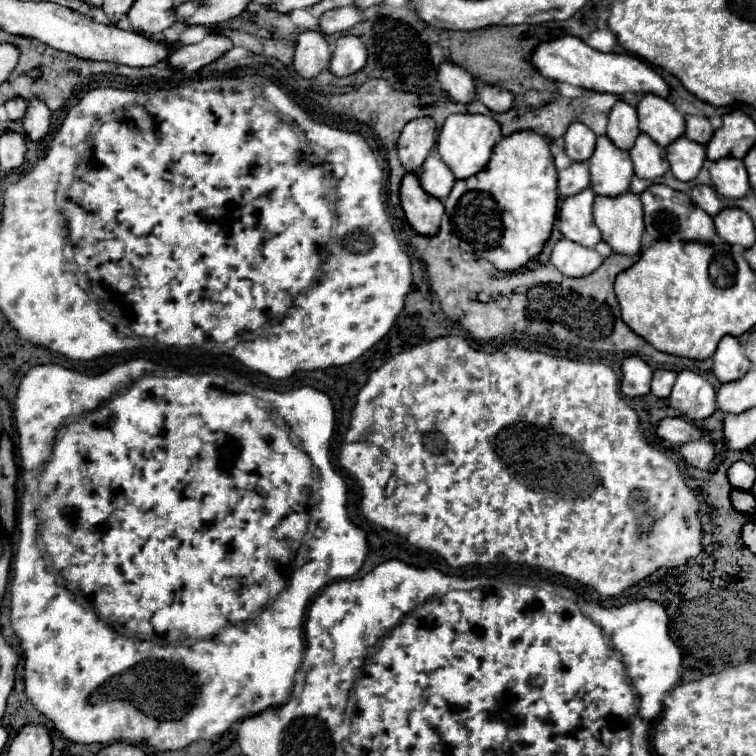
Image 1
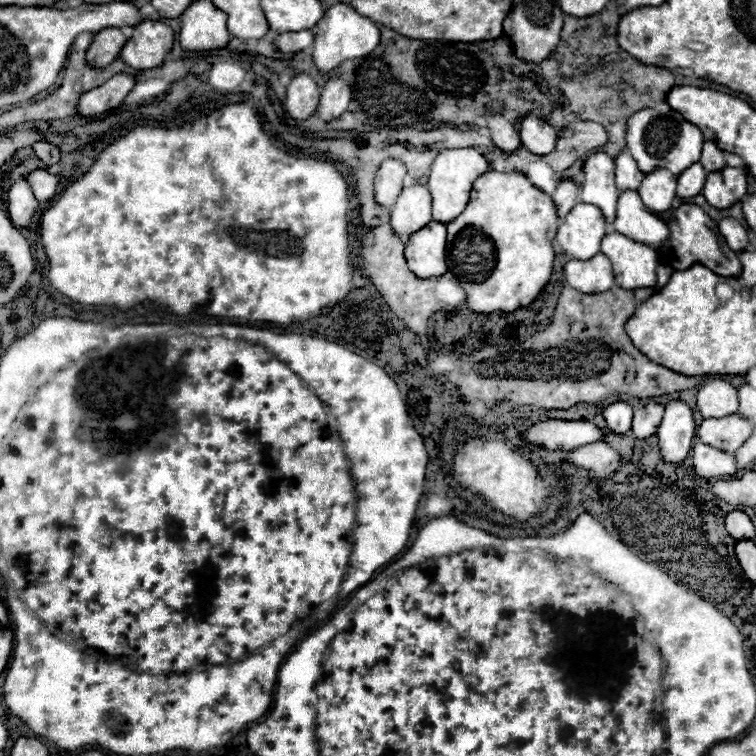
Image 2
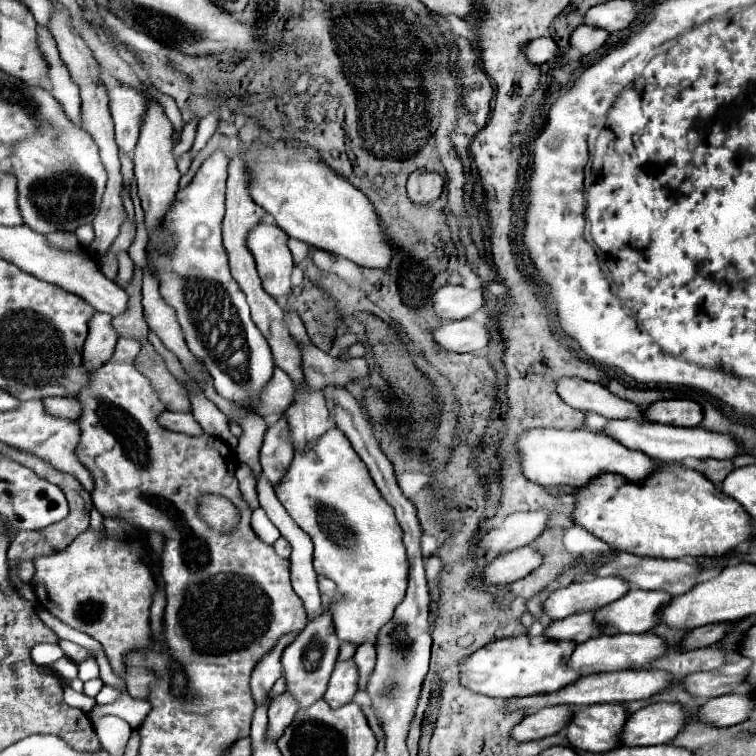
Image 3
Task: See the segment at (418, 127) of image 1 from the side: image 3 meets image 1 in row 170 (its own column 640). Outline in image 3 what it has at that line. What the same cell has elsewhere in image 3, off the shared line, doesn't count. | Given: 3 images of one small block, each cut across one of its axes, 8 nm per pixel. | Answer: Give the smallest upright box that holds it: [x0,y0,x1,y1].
[556,376,644,420]

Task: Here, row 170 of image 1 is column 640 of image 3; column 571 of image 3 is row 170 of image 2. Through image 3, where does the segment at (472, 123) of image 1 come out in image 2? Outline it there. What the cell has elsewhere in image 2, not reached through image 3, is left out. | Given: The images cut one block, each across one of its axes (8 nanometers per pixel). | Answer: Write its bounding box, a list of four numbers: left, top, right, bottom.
[426,148,488,224]

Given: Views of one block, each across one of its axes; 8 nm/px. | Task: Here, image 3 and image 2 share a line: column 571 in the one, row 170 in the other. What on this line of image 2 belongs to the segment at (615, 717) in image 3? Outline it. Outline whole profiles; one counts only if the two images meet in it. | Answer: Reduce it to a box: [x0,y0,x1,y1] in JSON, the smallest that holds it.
[702,166,746,210]

